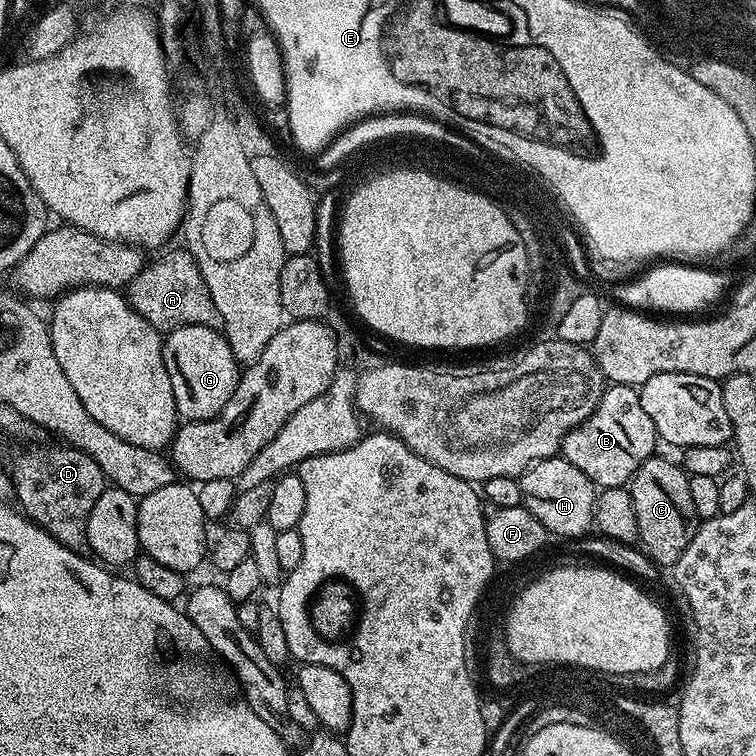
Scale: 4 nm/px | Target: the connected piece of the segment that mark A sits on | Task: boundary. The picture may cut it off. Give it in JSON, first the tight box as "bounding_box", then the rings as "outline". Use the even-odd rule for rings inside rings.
{"bounding_box":[126,247,220,334],"outline":[[[183,247],[176,248],[173,252],[168,252],[165,256],[160,256],[156,261],[145,265],[145,268],[138,273],[128,283],[126,289],[128,305],[146,318],[150,326],[154,326],[157,332],[167,334],[173,332],[176,328],[182,326],[210,326],[211,328],[220,328],[220,315],[214,306],[214,298],[210,298],[210,290],[206,290],[206,282],[202,278],[202,270],[198,270],[198,262]]]}

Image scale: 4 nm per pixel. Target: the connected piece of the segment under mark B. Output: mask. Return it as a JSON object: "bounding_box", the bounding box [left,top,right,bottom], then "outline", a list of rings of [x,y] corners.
{"bounding_box":[562,384,658,489],"outline":[[[614,384],[605,387],[594,414],[590,414],[590,418],[586,418],[566,434],[562,455],[570,462],[570,466],[578,466],[578,470],[582,470],[582,474],[586,474],[586,478],[590,478],[597,489],[623,488],[631,481],[638,466],[642,466],[642,462],[654,455],[657,451],[656,444],[658,445],[656,427],[654,422],[650,422],[650,414],[646,414],[646,409],[642,406],[639,391],[631,384]]]}

